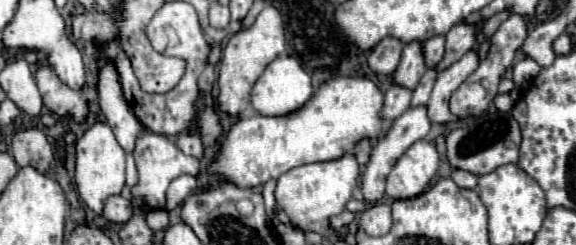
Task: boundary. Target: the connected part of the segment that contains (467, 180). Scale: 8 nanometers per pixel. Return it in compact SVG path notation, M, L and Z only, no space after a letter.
M452 170L452 176L450 176L458 186L462 186L462 188L470 188L470 190L474 190L476 188L476 182L478 182L478 176L474 176L474 174L470 174L470 172L466 172L466 170Z

